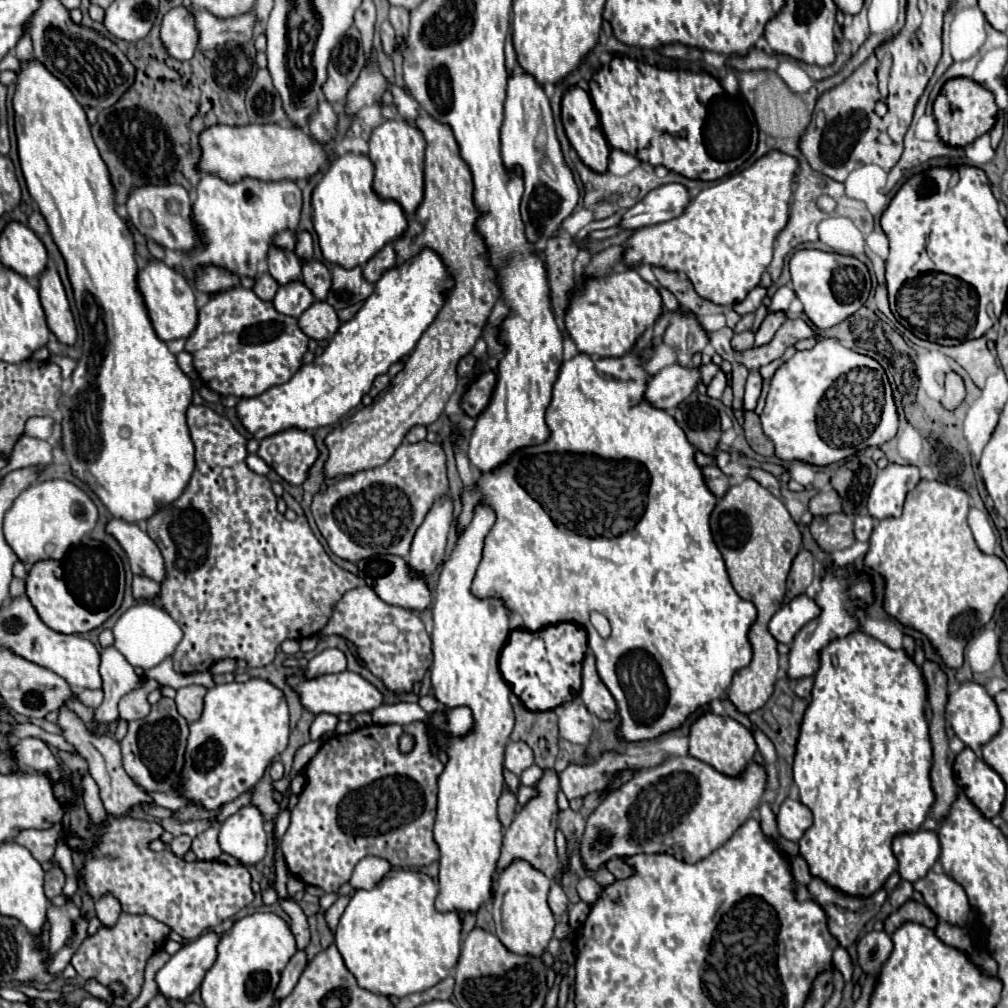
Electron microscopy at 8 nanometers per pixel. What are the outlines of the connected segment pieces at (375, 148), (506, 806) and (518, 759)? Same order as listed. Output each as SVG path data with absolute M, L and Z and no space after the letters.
M386 120L370 134L370 160L374 164L374 192L382 200L394 200L406 214L412 214L424 196L424 150L426 142L418 128L404 120Z
M506 788L498 800L498 820L502 828L508 828L516 816L516 796Z
M510 742L506 746L506 760L504 760L506 770L520 776L532 764L534 764L534 756L526 742Z

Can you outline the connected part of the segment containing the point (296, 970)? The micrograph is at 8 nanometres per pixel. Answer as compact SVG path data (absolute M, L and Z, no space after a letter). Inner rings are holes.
M298 950L298 952L290 958L290 962L286 964L286 968L284 968L284 972L282 972L280 984L278 984L278 988L274 990L274 1000L282 1000L282 998L286 998L286 996L294 990L294 986L298 984L298 978L300 978L300 974L302 974L304 968L306 968L306 954L304 954L302 950Z

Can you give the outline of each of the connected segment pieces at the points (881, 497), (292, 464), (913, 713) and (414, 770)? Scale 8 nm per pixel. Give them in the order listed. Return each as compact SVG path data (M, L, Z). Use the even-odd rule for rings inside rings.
M888 464L884 470L878 472L876 482L870 490L868 514L874 520L902 516L906 494L918 482L920 482L920 474L916 466Z
M288 428L260 442L258 456L290 484L304 484L320 452L310 432Z
M852 632L844 638L832 640L826 648L820 652L820 670L814 676L814 688L812 688L812 702L804 714L798 746L796 746L796 758L794 758L794 782L800 790L800 802L806 804L814 816L812 826L804 832L800 838L800 856L806 860L810 874L814 878L820 878L828 886L836 888L838 892L846 896L862 896L868 898L874 892L878 892L888 876L896 870L896 860L892 854L892 840L900 834L912 834L916 832L922 822L926 820L926 814L934 802L934 792L930 788L930 760L932 760L932 748L928 738L928 724L924 718L924 702L926 702L926 686L922 680L920 668L904 654L904 650L892 650L884 642L862 634Z
M424 722L412 724L370 724L350 734L336 734L326 740L318 754L306 764L306 786L298 804L292 808L290 826L282 838L282 854L288 870L302 882L318 886L324 892L338 892L350 880L354 866L366 856L388 860L394 868L428 866L438 860L440 850L434 842L432 826L436 816L436 778L444 764L432 754L430 732ZM400 734L412 734L416 746L410 754L398 750Z

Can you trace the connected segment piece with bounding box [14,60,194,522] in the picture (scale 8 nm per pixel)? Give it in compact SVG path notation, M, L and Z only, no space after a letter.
M30 60L22 62L18 74L14 120L28 192L46 218L50 234L66 260L84 336L82 358L72 374L72 386L62 396L60 448L72 474L100 498L114 518L126 522L148 520L158 508L174 502L184 492L194 472L194 444L186 424L186 410L194 394L192 380L180 370L176 356L152 328L138 288L134 236L130 226L116 214L114 184L90 134L84 108L58 78L36 60Z

